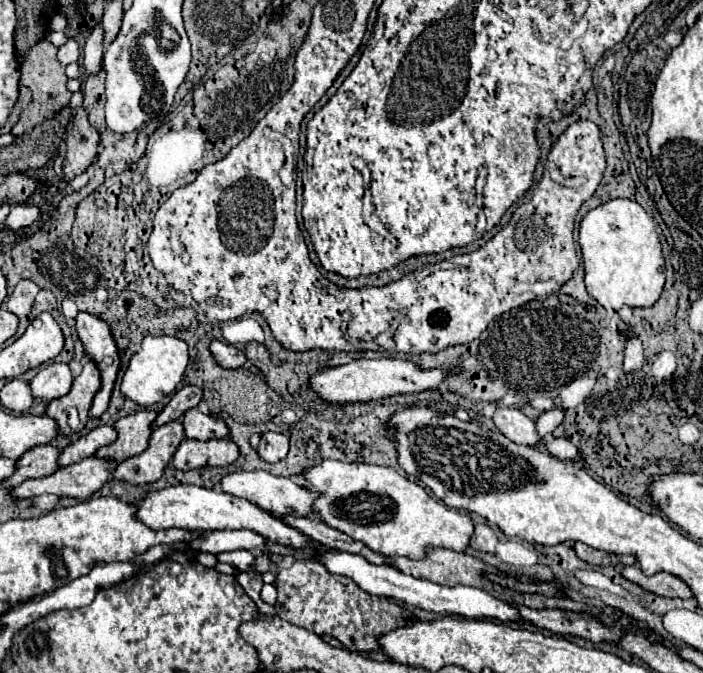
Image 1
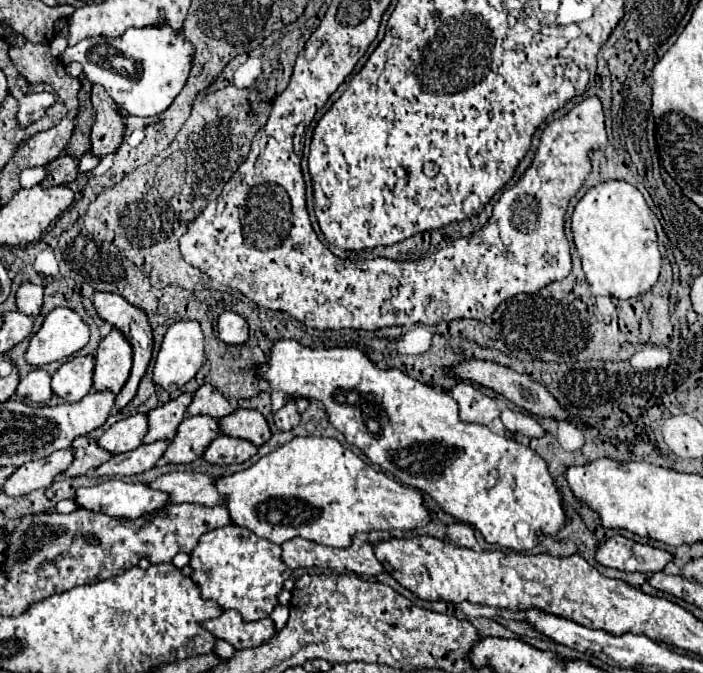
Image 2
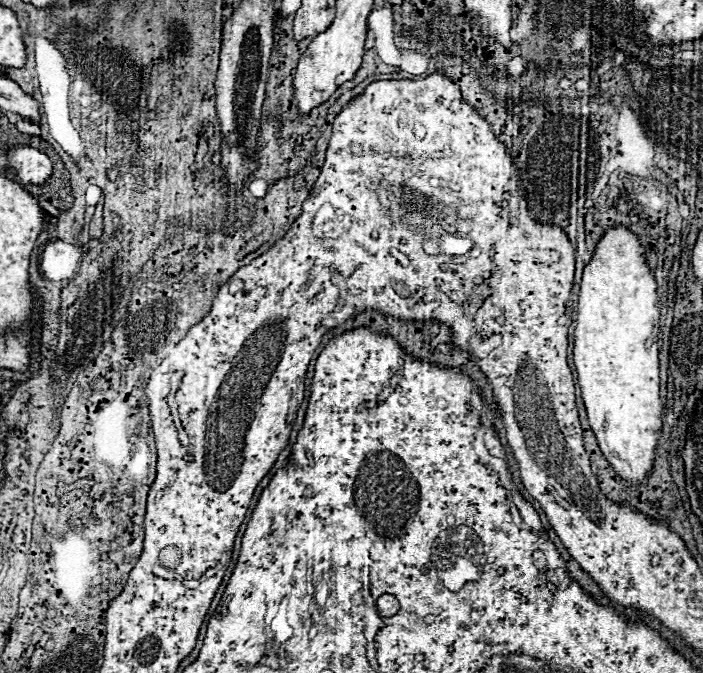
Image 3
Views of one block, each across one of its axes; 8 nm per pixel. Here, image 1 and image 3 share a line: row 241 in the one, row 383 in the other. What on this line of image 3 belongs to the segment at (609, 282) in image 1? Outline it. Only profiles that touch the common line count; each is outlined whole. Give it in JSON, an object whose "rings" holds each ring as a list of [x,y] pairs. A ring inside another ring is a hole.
{"rings":[[[618,224],[606,230],[596,244],[592,260],[584,266],[574,330],[574,366],[582,388],[582,398],[588,410],[590,426],[598,444],[612,468],[630,482],[646,482],[656,456],[658,430],[662,428],[662,402],[658,378],[658,284],[646,264],[646,248],[638,236]]]}

